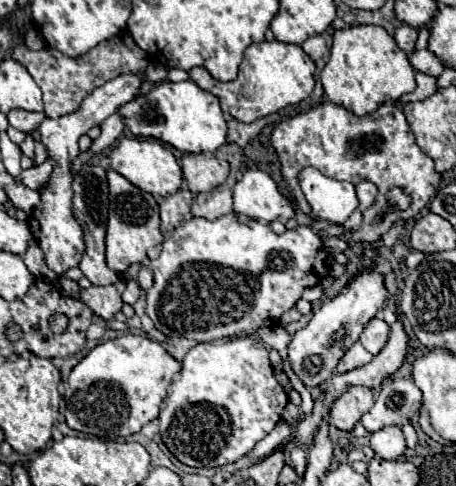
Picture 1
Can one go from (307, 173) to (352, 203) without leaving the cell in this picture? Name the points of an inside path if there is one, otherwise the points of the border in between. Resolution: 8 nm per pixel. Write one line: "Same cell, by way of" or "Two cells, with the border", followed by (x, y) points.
Same cell, by way of (330, 191)

